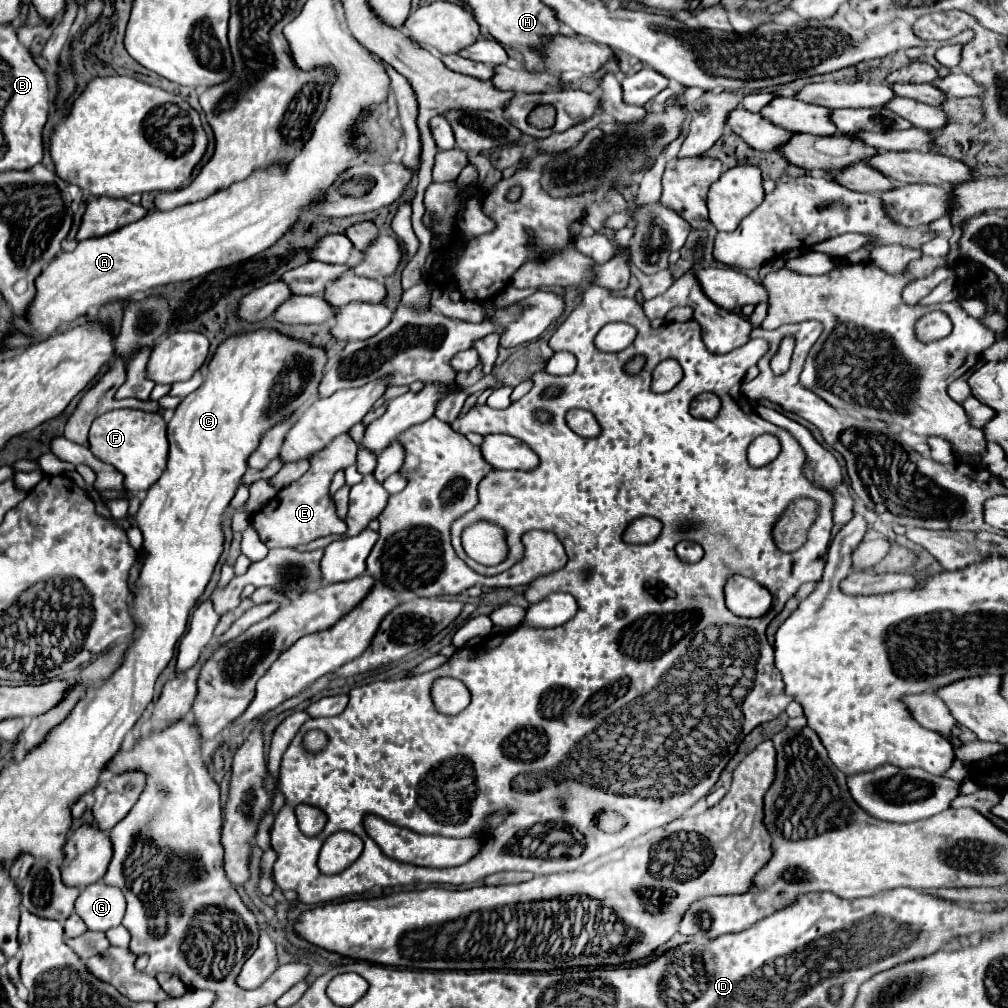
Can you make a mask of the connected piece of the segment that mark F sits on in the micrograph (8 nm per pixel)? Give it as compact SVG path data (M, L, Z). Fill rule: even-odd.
M110 410L98 416L88 432L90 452L104 464L112 464L124 476L128 492L146 492L164 472L168 460L166 422L154 412Z

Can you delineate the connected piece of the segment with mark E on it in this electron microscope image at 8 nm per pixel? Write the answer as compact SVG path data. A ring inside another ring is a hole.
M342 434L328 448L314 454L314 458L310 460L310 470L300 480L292 482L288 488L282 488L260 512L252 516L250 524L254 526L260 540L268 548L286 548L286 546L308 544L312 540L318 540L330 534L344 536L348 526L336 514L336 506L330 500L330 484L338 470L356 462L356 452L358 452L358 446L352 440L352 436Z

